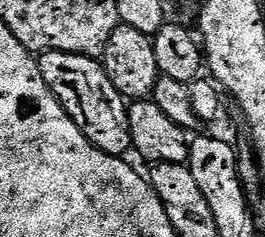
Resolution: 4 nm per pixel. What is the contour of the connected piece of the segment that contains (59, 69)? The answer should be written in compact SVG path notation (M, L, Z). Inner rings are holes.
M68 51L42 52L37 62L46 84L95 148L117 157L126 156L132 150L128 102L108 77L102 62Z

